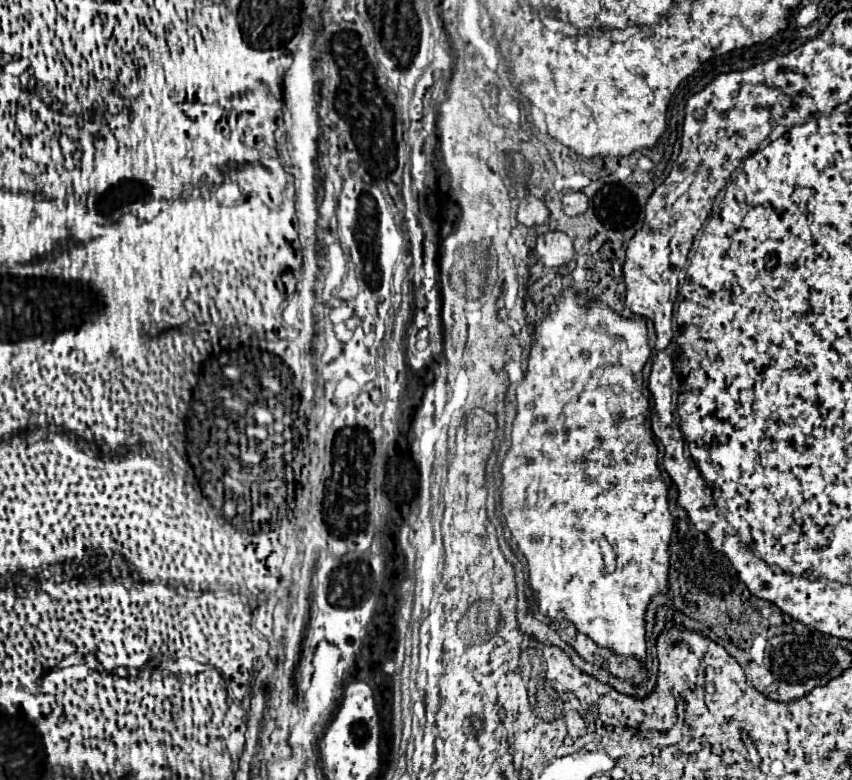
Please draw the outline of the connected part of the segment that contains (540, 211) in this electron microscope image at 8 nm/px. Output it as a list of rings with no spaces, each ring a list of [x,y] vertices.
[[[525,196],[521,200],[519,210],[517,210],[517,220],[523,226],[539,226],[539,224],[545,224],[547,218],[549,218],[549,210],[543,204],[543,200],[535,196]]]

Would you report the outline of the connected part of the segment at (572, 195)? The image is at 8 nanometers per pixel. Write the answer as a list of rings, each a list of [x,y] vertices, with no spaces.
[[[569,192],[569,194],[565,194],[563,198],[561,198],[561,202],[563,202],[563,212],[567,214],[567,216],[577,216],[577,214],[583,214],[585,210],[587,210],[587,202],[589,202],[589,198],[583,194],[583,192]]]

